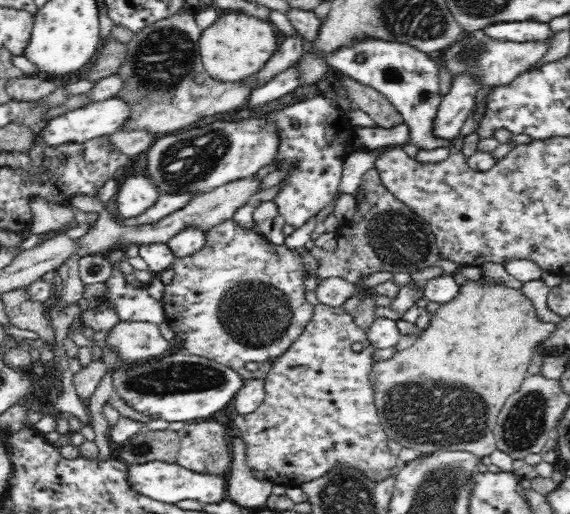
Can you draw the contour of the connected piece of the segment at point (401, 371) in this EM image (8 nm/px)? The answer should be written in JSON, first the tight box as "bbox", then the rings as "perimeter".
{"bbox":[369,280,554,457],"perimeter":[[[468,280],[459,285],[458,293],[452,301],[443,303],[433,313],[428,327],[423,329],[416,341],[401,352],[395,352],[390,359],[374,362],[369,373],[369,386],[373,388],[373,400],[375,401],[378,416],[381,420],[385,433],[400,444],[402,447],[410,447],[416,451],[422,451],[423,455],[432,455],[435,452],[467,452],[476,457],[490,456],[496,450],[493,428],[495,427],[499,411],[506,399],[518,391],[521,383],[526,379],[528,365],[536,347],[541,345],[553,331],[554,324],[546,322],[538,316],[533,301],[526,297],[521,290],[506,286],[506,284],[490,282],[490,280]]]}

